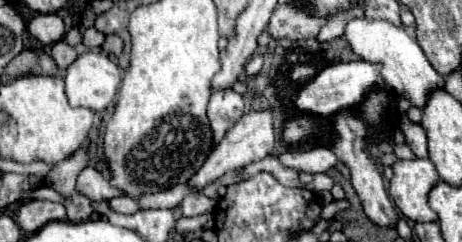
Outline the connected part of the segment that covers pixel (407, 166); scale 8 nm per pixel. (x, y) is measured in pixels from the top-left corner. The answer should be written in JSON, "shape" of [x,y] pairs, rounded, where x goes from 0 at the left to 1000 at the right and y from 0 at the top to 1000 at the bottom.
{"shape":[[[857,657],[848,682],[848,707],[853,707],[853,723],[844,740],[840,798],[844,798],[848,831],[857,839],[857,855],[866,864],[866,880],[892,913],[944,913],[948,897],[926,847],[926,789],[935,781],[939,748],[952,740],[935,665],[931,657],[892,657],[892,665]]]}

